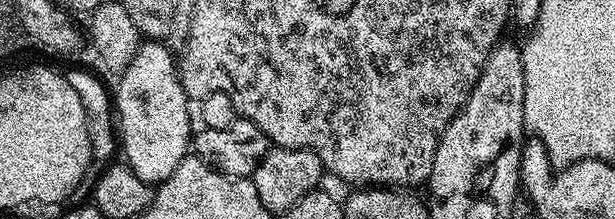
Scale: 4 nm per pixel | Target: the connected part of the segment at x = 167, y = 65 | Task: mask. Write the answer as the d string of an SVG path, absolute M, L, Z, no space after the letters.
M161 42L142 43L137 49L136 58L120 73L118 80L121 81L117 84L117 92L115 88L115 120L119 125L119 148L122 153L125 151L124 163L128 164L135 174L139 174L143 182L154 186L171 178L175 166L179 166L184 156L190 155L191 137L195 132L195 127L193 128L189 121L191 101L181 85L178 61L174 53L172 56L165 46Z

